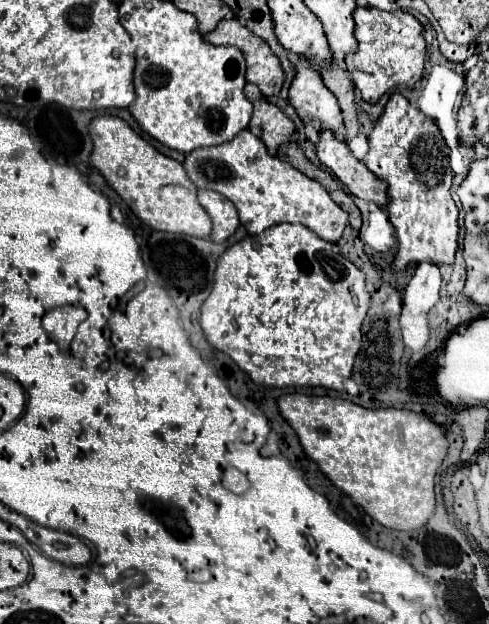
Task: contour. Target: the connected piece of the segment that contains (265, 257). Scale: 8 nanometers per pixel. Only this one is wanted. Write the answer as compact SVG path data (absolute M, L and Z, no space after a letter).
M277 224L225 250L217 264L213 292L201 306L199 324L211 346L231 356L257 384L321 386L341 392L361 348L361 322L367 310L365 274L345 260L335 244L325 242L303 224Z

